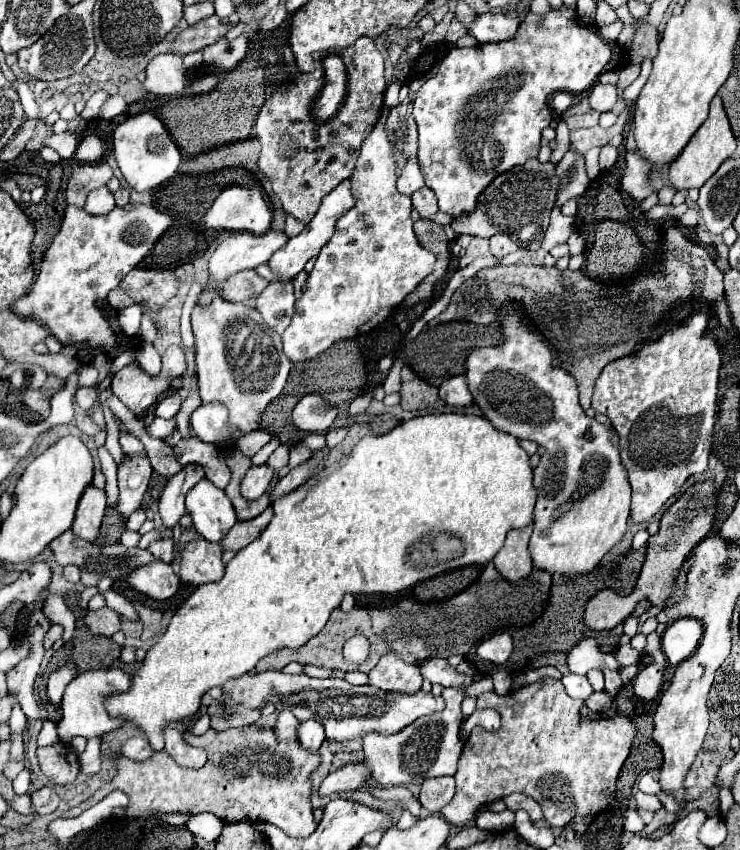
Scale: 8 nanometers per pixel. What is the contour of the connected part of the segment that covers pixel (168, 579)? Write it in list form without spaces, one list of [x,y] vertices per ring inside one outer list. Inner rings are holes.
[[[152,561],[148,565],[140,565],[132,569],[126,575],[126,581],[140,593],[146,593],[148,597],[160,599],[160,601],[170,599],[180,585],[180,579],[174,573],[172,565],[162,561]]]

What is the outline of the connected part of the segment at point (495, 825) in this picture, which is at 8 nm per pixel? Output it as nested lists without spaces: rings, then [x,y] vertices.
[[[482,811],[476,817],[476,827],[486,829],[486,831],[504,831],[514,825],[514,813],[512,811],[502,811],[502,813],[492,813],[492,811]]]

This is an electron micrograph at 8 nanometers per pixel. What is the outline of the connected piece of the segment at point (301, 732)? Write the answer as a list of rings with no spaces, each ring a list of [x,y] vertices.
[[[304,721],[298,725],[298,737],[306,749],[320,749],[322,741],[326,739],[324,727],[318,725],[318,721]]]

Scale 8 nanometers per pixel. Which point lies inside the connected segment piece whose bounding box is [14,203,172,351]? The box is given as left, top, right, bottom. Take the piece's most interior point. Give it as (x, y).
(92, 253)

